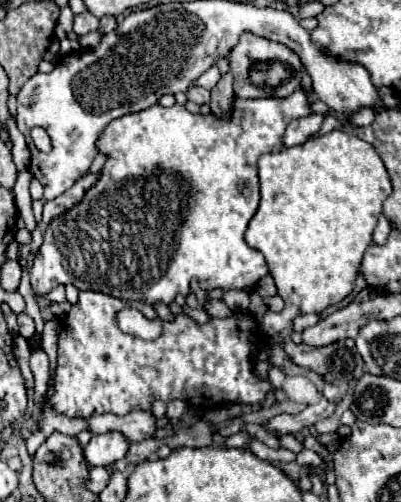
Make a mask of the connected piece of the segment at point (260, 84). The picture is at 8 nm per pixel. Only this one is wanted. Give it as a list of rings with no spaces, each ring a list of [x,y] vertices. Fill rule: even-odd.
[[[243,33],[239,43],[231,51],[229,67],[235,79],[235,97],[241,99],[259,99],[259,97],[277,97],[285,99],[295,89],[299,89],[303,65],[299,55],[291,51],[287,45],[269,41],[251,33]]]

